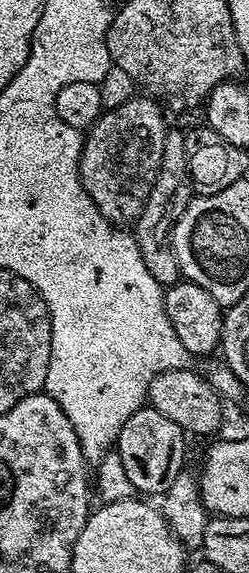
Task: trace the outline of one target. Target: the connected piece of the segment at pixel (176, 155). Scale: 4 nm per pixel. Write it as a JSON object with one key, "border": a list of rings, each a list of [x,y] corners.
{"border":[[[170,129],[165,135],[163,144],[163,160],[159,164],[159,172],[151,192],[147,196],[141,215],[135,220],[135,237],[139,244],[139,252],[143,256],[143,264],[151,276],[162,288],[175,285],[181,278],[179,260],[173,251],[173,229],[183,216],[190,202],[195,197],[191,172],[189,171],[189,153],[185,147],[185,134]]]}

